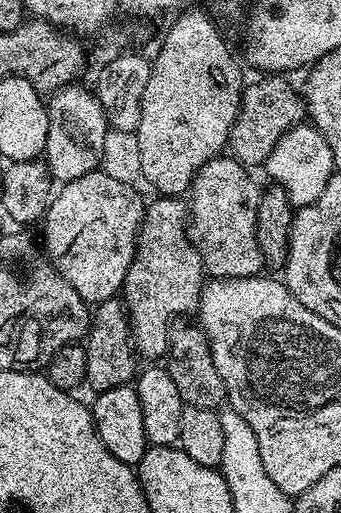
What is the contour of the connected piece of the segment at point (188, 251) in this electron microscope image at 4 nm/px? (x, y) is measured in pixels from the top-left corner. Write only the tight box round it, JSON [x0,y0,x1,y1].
[121,195,204,357]

